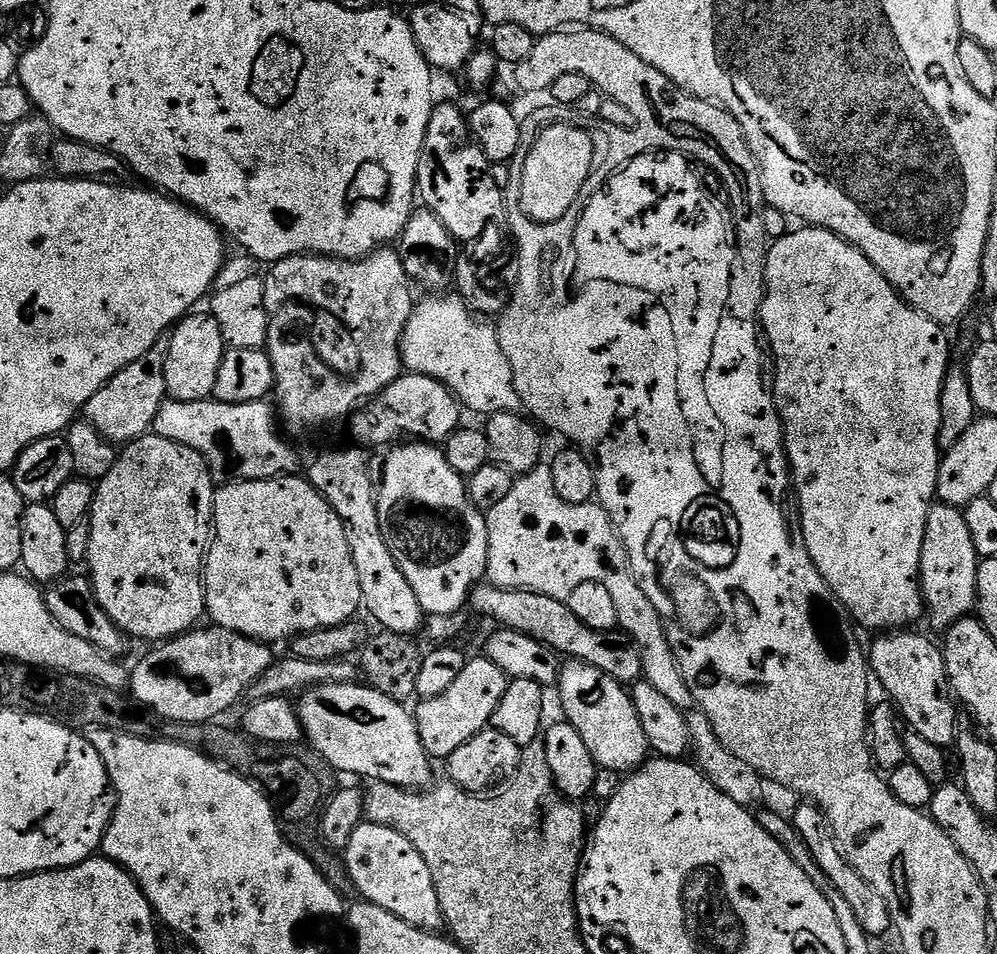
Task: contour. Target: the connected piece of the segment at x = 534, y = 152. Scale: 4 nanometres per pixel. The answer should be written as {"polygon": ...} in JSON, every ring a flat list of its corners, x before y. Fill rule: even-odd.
{"polygon":[[555,124,541,132,534,142,522,170,520,192,520,209,534,222,558,222,574,206,574,198,578,198,582,186,586,186,597,156,591,138,584,132,583,127]]}

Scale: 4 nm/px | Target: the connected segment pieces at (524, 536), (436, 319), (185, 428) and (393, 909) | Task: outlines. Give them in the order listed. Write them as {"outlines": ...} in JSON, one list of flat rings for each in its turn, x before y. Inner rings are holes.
{"outlines":[[[541,462,530,471,517,475,512,482,510,494,498,502,486,514,488,521,488,571,487,583,499,588,522,590,534,594,546,594,546,598,554,598,567,602,575,588,582,582,598,582,606,586,607,592,614,598,614,606,618,610,618,628,629,636,640,652,642,660,642,676,650,682,654,690,659,690,678,710,688,710,694,701,690,694,690,686,686,686,686,678,682,678,680,663,674,658,668,635,664,633,664,623,660,621,658,610,654,610,654,602,642,594,642,586,628,565,628,555,620,540,616,527,610,522,606,510,599,503,571,504,558,498,558,490,554,490,554,474,547,463]],[[428,294,425,297,421,304,419,301,413,307,404,327,400,339,401,365,408,372,417,372,442,382,467,411,469,408,472,412,481,412,481,417,487,418,499,412,516,412,521,407,521,402,518,390,512,384,510,362,506,362,506,354,502,354,502,346,495,327,477,318,458,294]],[[214,398,182,402,165,399,152,423,152,432,170,442,190,446,208,464,208,470,220,482,272,480,297,471,300,456,284,441,277,413,267,399,227,404]],[[361,822,350,834,342,856,348,863,348,876,353,886,364,895,361,897,367,903,402,918,402,922,421,928,423,932,436,934,445,927,430,866,426,866,422,854,414,850,414,842,410,842,410,838,387,826]]]}

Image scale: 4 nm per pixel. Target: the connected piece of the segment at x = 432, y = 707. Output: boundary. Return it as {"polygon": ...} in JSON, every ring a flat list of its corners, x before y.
{"polygon":[[486,658,479,659,469,659,465,663,462,674,458,674,457,680,447,688,446,694,438,694,438,698,420,700,417,708,414,708,416,729,422,738,422,746,428,751,429,757,435,758,437,761,439,761,438,759,440,762,447,761,448,756,454,754,454,750,458,750,458,746,462,746,462,742,470,742,470,738,474,738,474,734,489,727,494,710,498,710,498,702,502,702,502,694,506,694,506,686,510,677,502,670,498,670,498,666,494,666,494,662,490,662]]}

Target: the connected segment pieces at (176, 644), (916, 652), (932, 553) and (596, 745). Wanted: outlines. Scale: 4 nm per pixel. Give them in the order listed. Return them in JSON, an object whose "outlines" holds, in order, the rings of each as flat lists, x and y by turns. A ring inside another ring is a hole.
{"outlines":[[[208,626,205,632,201,630,189,630,183,636,173,636,172,639,166,640,155,645,153,652,148,652,136,664,136,669,133,667,130,672,130,696,139,707,162,717,164,720,173,720,174,722,186,722,187,724,207,724,220,718,223,712,231,710,232,706,241,698,245,697,250,685,256,681,258,674,262,674,274,659,273,649,269,645,262,644,258,640,251,640,242,634,234,634,225,628,217,628]],[[896,630,877,636,880,637,873,642,872,649,869,647,866,652,875,683,877,680,892,695,891,703,911,731,934,742,934,746,951,749,958,735,958,701,948,681,941,645,919,636,916,630]],[[939,502,933,503,932,508,928,512,926,518,926,534,922,542,922,558,920,559,920,588,924,591,924,602,926,605,927,619,932,619,932,624,939,630,947,630,954,622,958,622,962,617,969,615,976,606,976,579,978,578,978,570,980,569,980,560,974,550,974,542,970,539,970,530,966,526,966,518,963,511,956,508,953,504,941,504]],[[573,660,561,667,559,688,560,704,564,707,563,719,578,730,597,768,627,774,649,759,650,746,646,742,642,722,638,722,636,701,625,685,610,678,610,674,602,674,602,670,594,670,594,666]]]}

